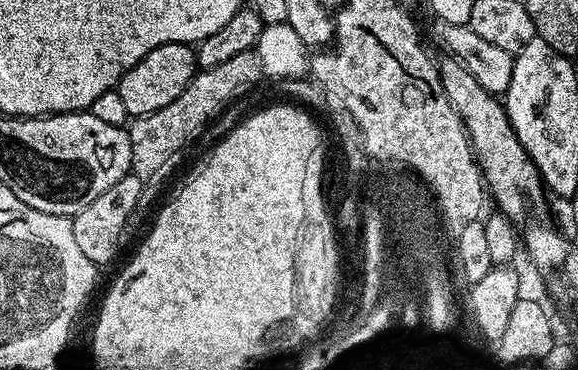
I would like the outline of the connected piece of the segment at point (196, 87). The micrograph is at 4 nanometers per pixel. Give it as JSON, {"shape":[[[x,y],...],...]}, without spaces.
{"shape":[[[256,49],[239,52],[239,56],[231,56],[231,60],[226,60],[223,64],[219,64],[210,70],[198,69],[197,74],[191,80],[191,84],[187,84],[187,88],[183,88],[181,95],[176,100],[171,100],[171,104],[159,108],[159,112],[134,117],[128,123],[131,160],[133,161],[132,173],[136,174],[137,179],[143,184],[161,182],[164,178],[171,177],[176,172],[177,165],[184,160],[185,153],[196,144],[197,137],[208,128],[209,122],[215,121],[236,98],[241,98],[248,90],[255,89],[257,81],[262,81],[262,78],[261,65]]]}

